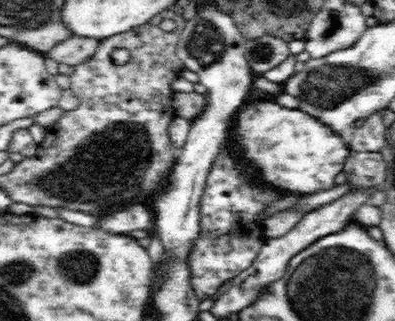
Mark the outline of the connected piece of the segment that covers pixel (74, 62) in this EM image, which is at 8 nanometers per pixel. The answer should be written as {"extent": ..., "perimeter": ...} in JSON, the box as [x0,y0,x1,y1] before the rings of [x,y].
{"extent":[47,37,98,68],"perimeter":[[[69,37],[48,51],[47,56],[73,68],[88,61],[95,54],[98,43],[91,39]]]}

